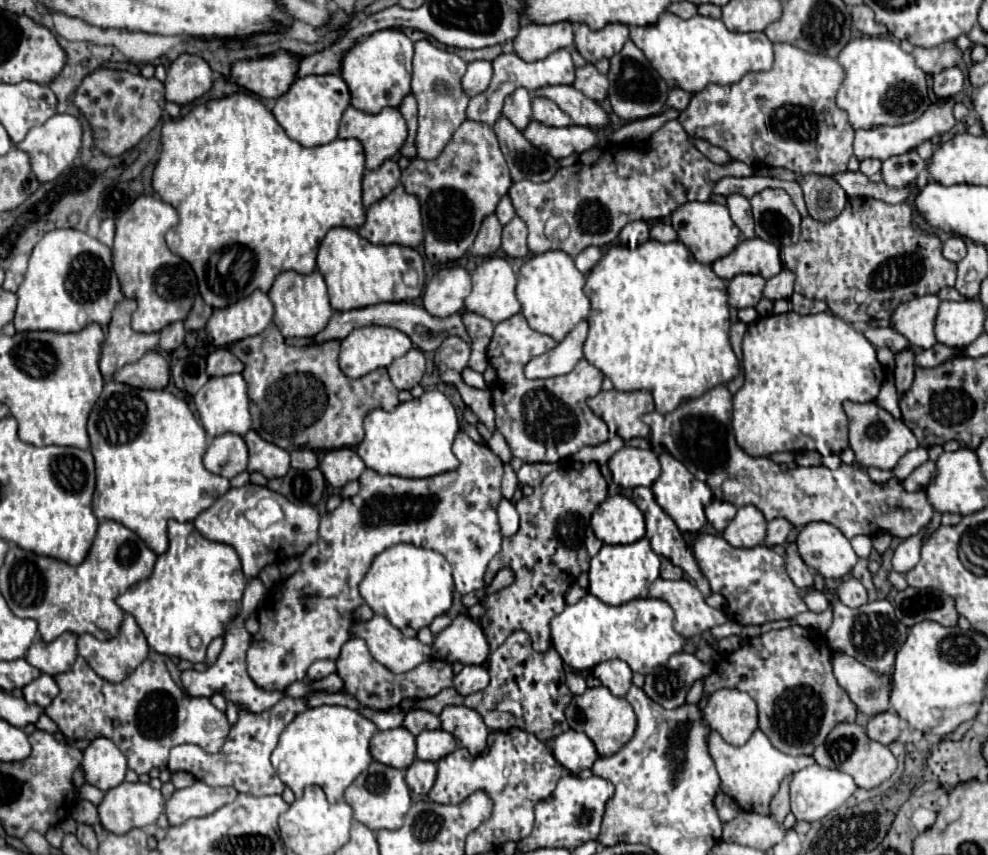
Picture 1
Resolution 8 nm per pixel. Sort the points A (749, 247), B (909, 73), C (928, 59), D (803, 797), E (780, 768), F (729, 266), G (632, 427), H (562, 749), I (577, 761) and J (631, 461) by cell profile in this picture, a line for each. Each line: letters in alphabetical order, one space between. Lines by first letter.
A F
B
C
D
E
G
H I
J

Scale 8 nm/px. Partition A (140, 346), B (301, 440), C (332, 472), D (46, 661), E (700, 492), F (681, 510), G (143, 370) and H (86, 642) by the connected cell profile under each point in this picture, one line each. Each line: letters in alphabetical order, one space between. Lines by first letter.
A
B
C
D
E F
G
H

